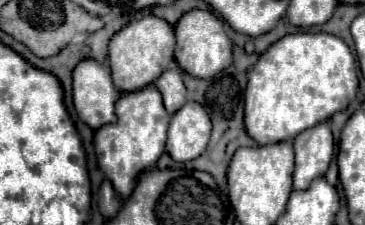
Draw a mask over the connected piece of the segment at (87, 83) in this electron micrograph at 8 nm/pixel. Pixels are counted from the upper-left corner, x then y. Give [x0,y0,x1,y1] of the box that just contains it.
[72,58,120,128]

